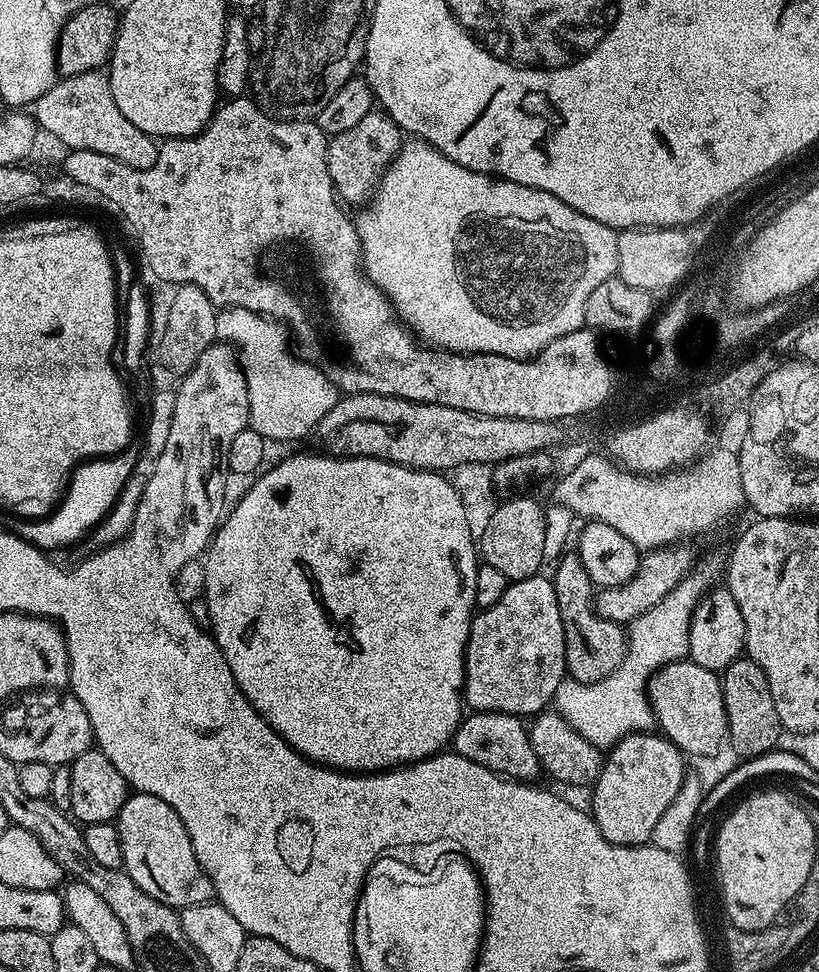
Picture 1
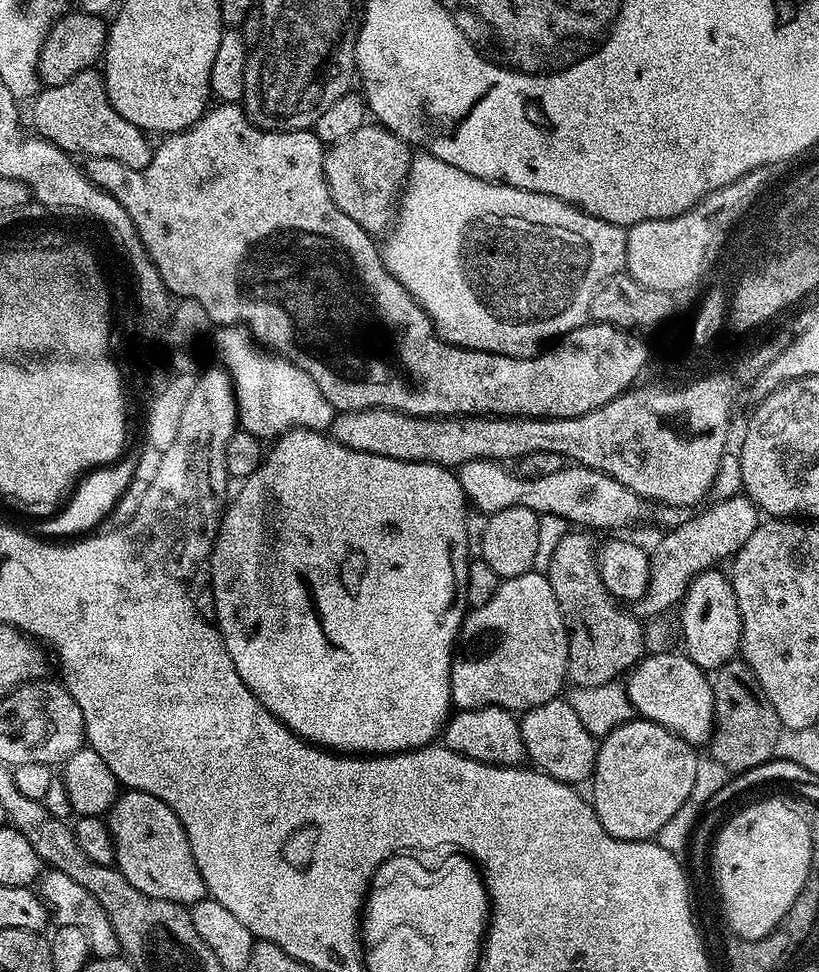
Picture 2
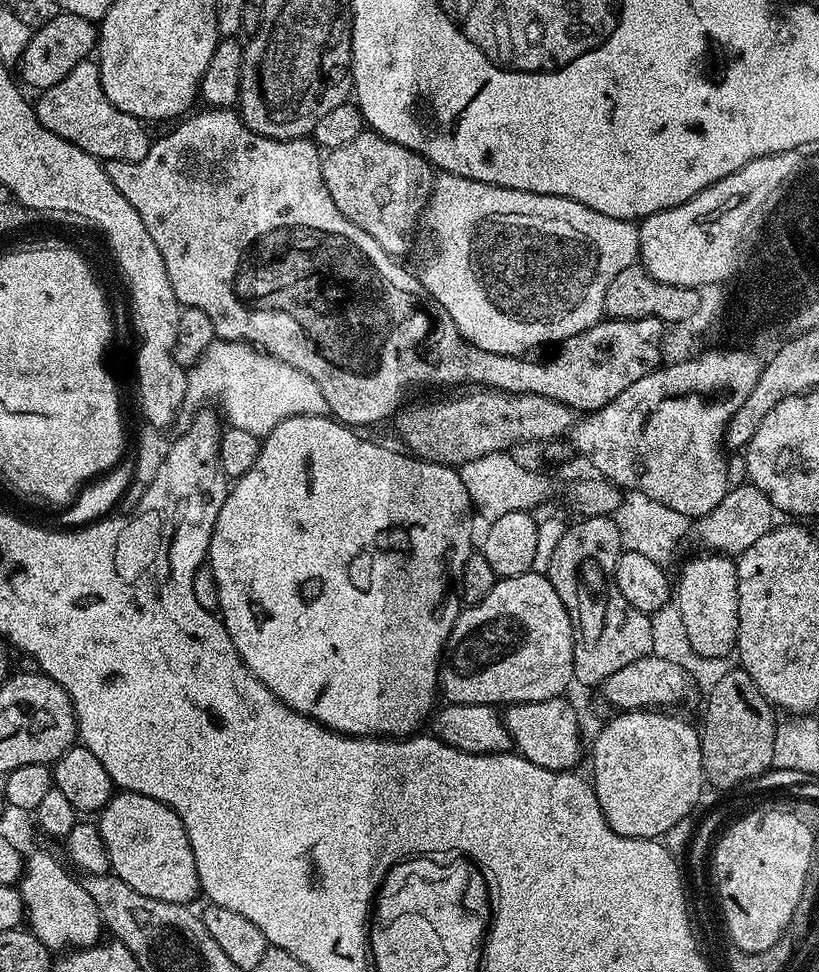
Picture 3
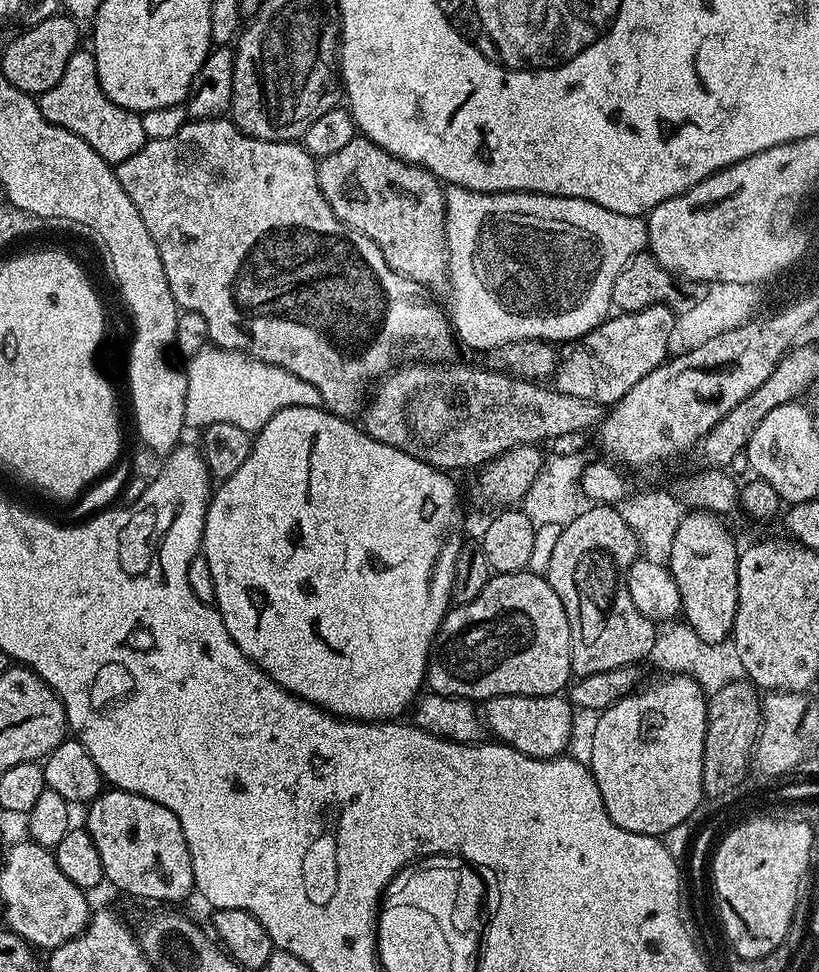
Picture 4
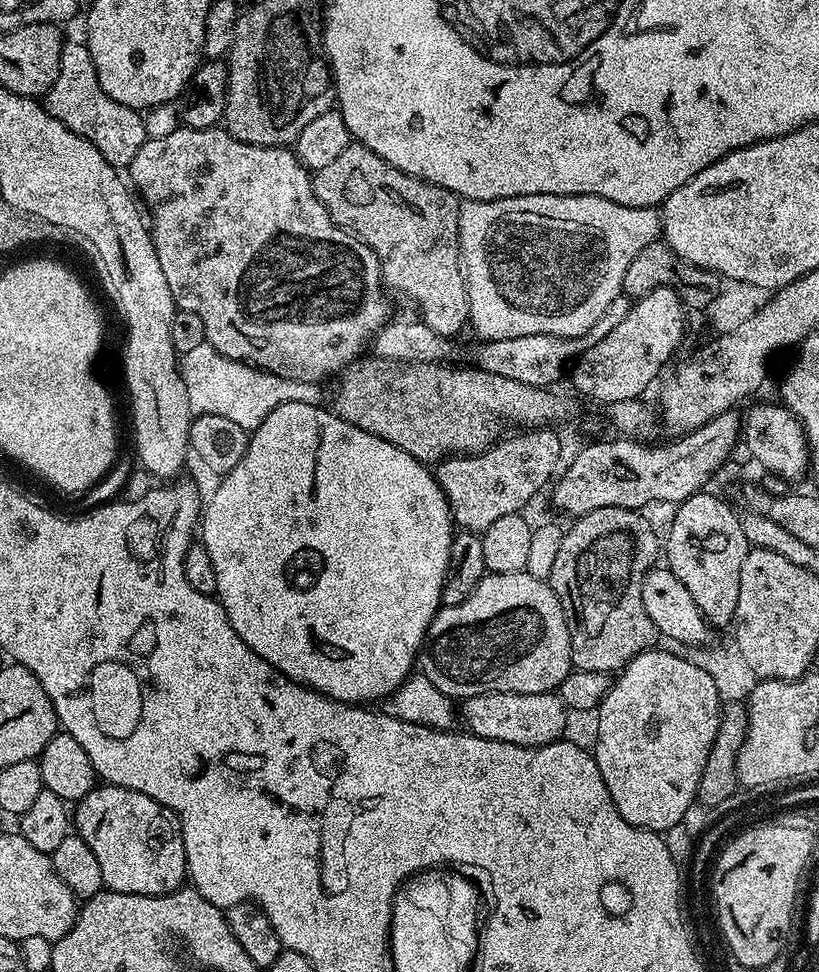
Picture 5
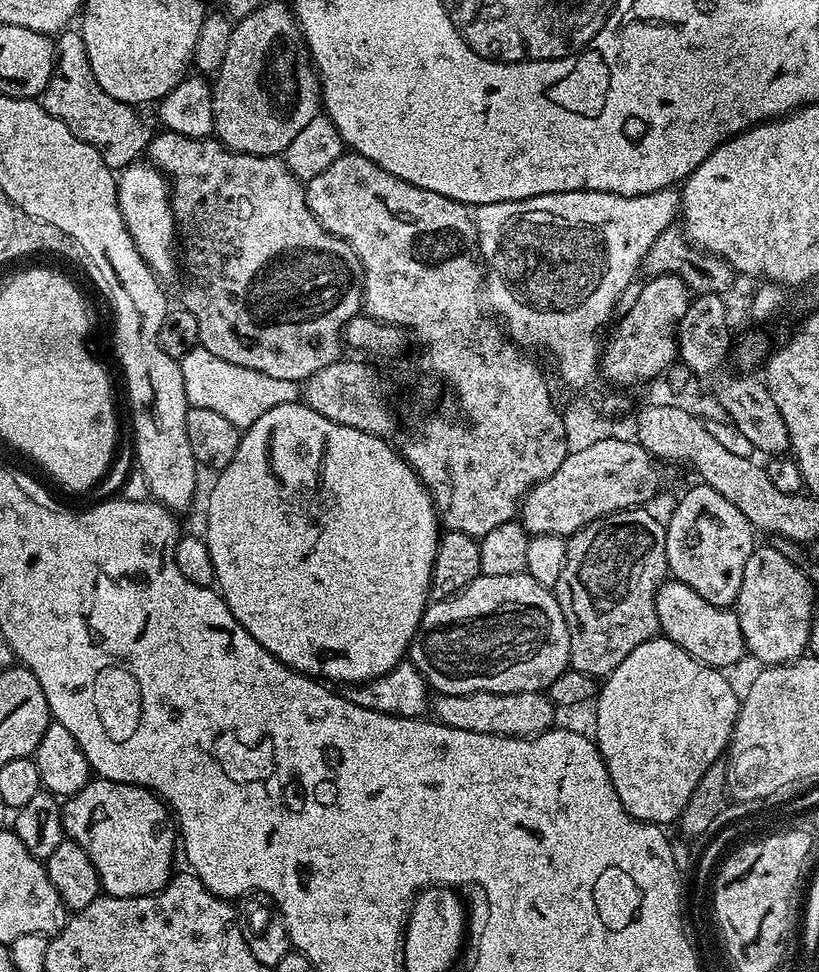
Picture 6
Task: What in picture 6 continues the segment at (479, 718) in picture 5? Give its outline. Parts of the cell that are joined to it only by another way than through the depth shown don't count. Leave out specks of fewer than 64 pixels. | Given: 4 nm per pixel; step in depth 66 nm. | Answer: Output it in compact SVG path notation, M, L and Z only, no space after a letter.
M471 692L470 694L440 694L431 701L430 712L439 723L458 730L474 730L474 734L495 736L519 736L531 738L547 732L557 723L558 709L544 692L519 692L518 694L494 694Z

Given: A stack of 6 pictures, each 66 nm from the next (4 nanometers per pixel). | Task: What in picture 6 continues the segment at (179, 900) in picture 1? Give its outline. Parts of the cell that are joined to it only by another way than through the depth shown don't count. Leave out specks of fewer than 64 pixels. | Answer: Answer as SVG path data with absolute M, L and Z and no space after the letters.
M93 778L78 794L63 801L60 813L65 837L86 850L90 862L94 862L94 870L98 870L100 887L107 895L130 898L154 894L162 891L172 879L172 855L178 852L178 832L169 809L155 792L139 788L137 784Z

